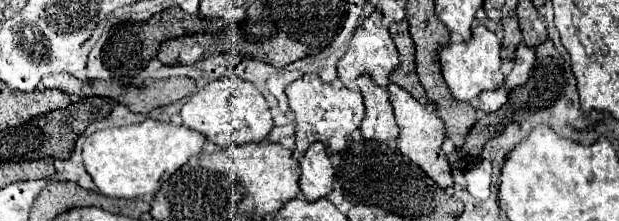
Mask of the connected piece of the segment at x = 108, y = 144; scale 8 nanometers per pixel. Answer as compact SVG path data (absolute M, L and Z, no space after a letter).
M146 118L140 124L106 128L88 136L84 142L84 166L100 194L114 198L136 198L156 192L162 180L170 178L190 160L190 156L202 150L204 140L206 138L200 132L186 126Z

